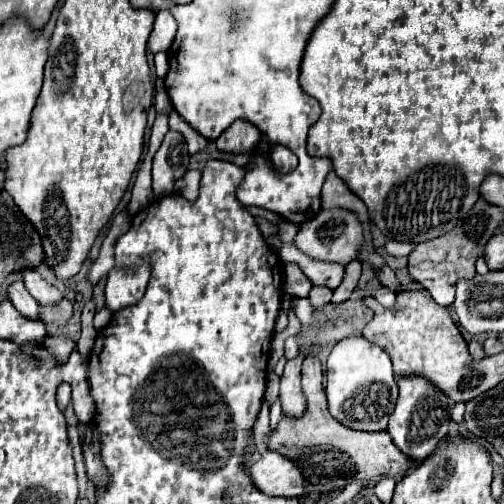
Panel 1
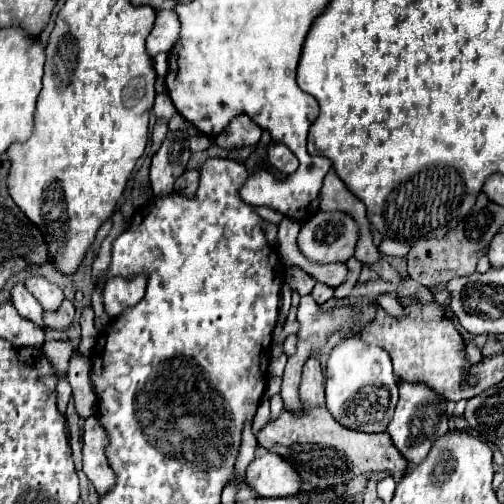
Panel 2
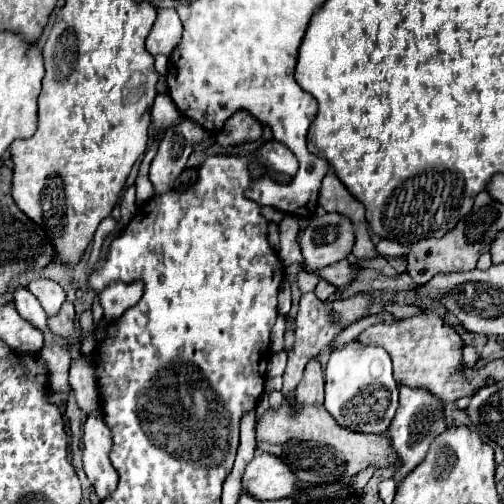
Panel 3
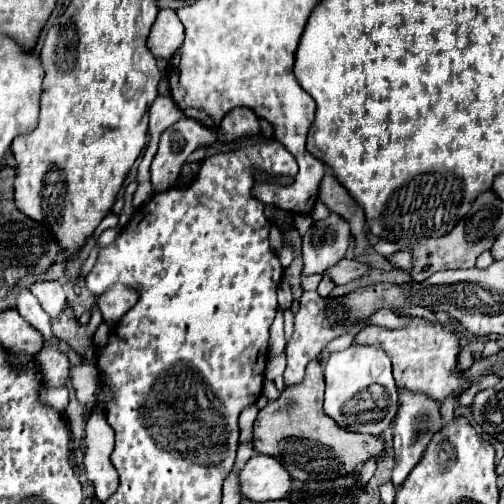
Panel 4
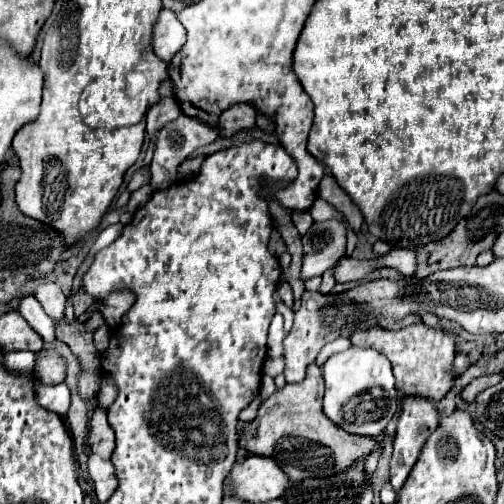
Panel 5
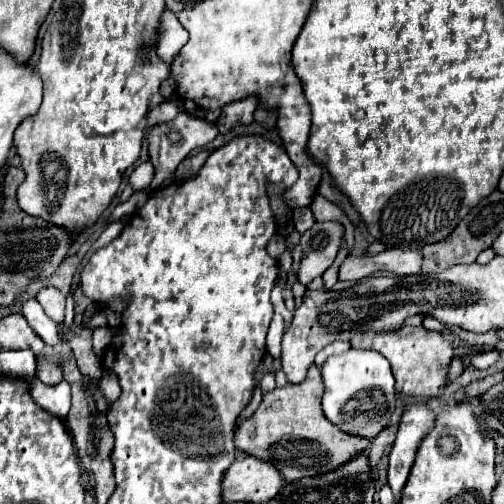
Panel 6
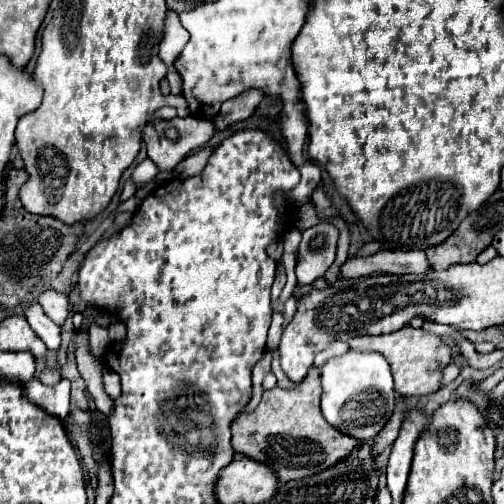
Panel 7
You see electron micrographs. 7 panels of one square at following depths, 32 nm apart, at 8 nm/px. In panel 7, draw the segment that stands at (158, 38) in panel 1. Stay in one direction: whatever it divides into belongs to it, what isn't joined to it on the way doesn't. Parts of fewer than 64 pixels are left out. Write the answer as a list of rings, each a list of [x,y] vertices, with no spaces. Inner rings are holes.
[[[168,10],[166,32],[164,32],[164,38],[160,42],[160,58],[166,62],[166,66],[174,66],[174,62],[180,56],[180,52],[184,50],[186,42],[188,42],[188,32],[180,24],[178,12]]]

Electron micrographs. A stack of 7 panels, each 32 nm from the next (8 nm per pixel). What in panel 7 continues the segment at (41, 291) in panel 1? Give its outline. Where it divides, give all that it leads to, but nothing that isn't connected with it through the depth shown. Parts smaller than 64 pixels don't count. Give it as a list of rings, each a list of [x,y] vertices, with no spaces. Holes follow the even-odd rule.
[[[54,290],[42,292],[40,298],[38,298],[38,302],[42,304],[42,310],[46,312],[46,316],[48,316],[52,322],[60,324],[60,326],[64,326],[66,318],[68,318],[70,312],[72,312],[72,306],[70,306],[68,296],[66,296],[66,294],[60,294],[60,292],[54,292]]]

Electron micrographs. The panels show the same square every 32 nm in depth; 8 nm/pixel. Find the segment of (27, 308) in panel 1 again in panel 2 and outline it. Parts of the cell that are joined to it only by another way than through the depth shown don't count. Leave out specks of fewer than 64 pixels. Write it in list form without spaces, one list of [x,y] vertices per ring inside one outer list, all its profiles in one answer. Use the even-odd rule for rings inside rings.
[[[16,284],[12,288],[12,304],[18,310],[18,314],[34,324],[38,324],[40,328],[46,330],[44,326],[44,310],[40,308],[40,302],[26,290],[24,284]]]

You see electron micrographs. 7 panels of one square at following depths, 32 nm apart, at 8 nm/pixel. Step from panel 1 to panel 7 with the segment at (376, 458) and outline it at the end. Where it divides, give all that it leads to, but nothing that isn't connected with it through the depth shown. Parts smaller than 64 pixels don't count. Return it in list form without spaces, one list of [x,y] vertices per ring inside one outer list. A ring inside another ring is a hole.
[[[310,368],[310,374],[294,390],[264,390],[256,410],[240,412],[236,420],[232,420],[234,452],[244,454],[246,458],[260,464],[268,464],[282,484],[322,472],[324,468],[330,468],[338,460],[346,458],[348,452],[356,446],[356,440],[338,432],[322,418],[320,392],[322,388],[318,368]]]

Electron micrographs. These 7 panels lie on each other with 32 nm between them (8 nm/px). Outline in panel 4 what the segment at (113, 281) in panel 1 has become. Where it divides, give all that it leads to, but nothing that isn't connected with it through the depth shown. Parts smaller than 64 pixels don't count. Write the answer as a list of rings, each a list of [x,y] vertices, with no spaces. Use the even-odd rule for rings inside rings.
[[[118,284],[98,298],[98,308],[102,310],[104,322],[114,328],[120,322],[120,316],[124,316],[124,312],[128,312],[128,308],[136,304],[136,300],[138,292],[134,292],[134,288],[124,288]]]

